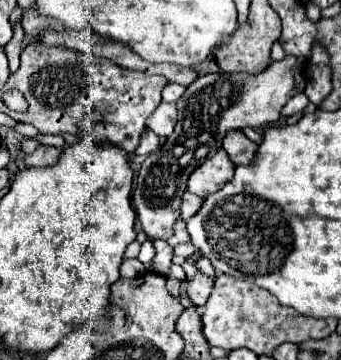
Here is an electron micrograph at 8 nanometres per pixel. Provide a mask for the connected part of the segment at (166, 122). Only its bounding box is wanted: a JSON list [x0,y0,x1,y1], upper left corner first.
[146,102,176,138]

